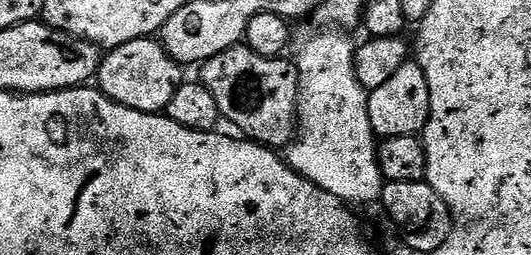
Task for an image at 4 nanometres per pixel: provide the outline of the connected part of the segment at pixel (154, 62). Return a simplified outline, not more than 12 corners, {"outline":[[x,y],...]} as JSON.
{"outline":[[155,36],[107,50],[98,88],[163,114],[185,70]]}

